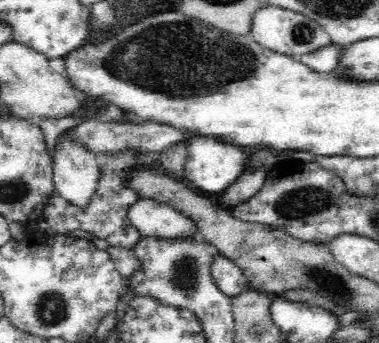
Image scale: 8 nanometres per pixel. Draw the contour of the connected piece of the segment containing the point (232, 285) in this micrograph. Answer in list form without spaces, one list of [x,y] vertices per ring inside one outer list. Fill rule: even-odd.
[[[219,251],[211,254],[210,272],[215,283],[223,293],[229,294],[232,298],[242,292],[248,285],[247,275],[241,267],[226,254]]]

